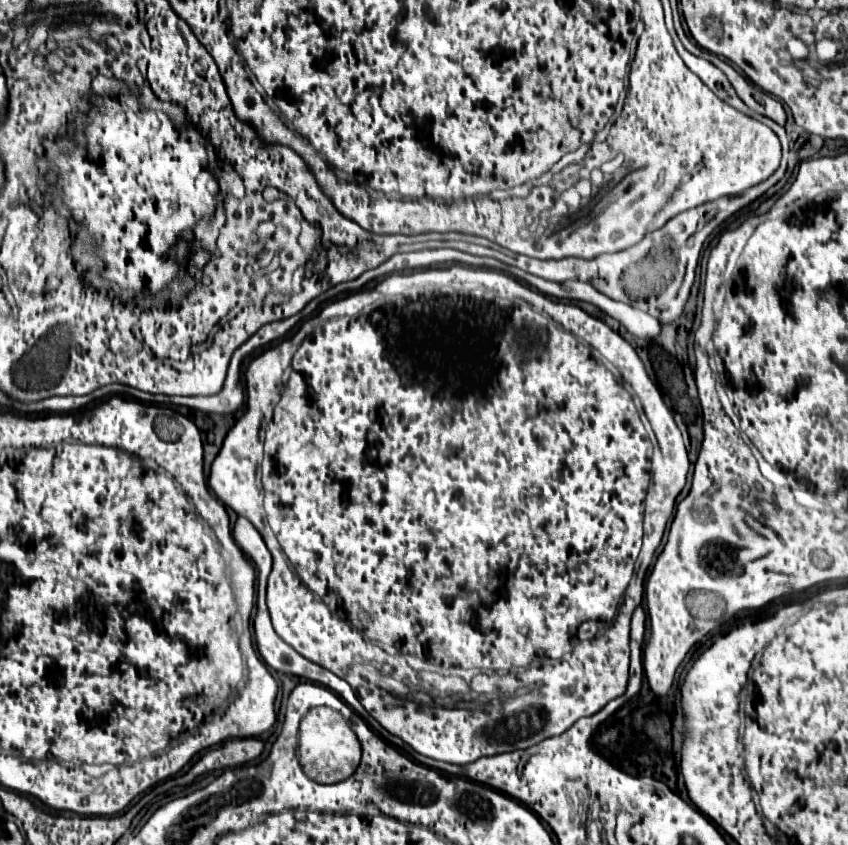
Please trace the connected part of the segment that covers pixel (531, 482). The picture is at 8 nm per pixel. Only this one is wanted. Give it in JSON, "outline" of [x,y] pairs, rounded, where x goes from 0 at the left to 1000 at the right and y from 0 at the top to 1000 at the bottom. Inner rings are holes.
{"outline":[[[531,310],[507,317],[472,320],[453,329],[439,343],[393,355],[373,376],[358,381],[343,401],[302,421],[288,443],[292,466],[290,490],[267,514],[250,547],[245,573],[267,599],[302,622],[321,653],[323,667],[316,682],[316,722],[325,750],[351,774],[358,774],[370,786],[408,805],[434,845],[493,892],[547,907],[568,895],[625,885],[632,878],[658,871],[679,852],[703,845],[719,828],[736,821],[743,786],[743,729],[757,714],[762,675],[778,646],[781,630],[795,604],[795,592],[809,573],[814,547],[792,484],[774,459],[774,451],[762,443],[750,414],[729,393],[677,360],[642,350],[604,324],[597,327],[587,322],[592,320],[544,314]],[[308,544],[311,570],[302,563]],[[467,804],[476,804],[486,819],[546,820],[548,813],[557,819],[583,819],[580,833],[592,833],[592,843],[587,843],[590,850],[575,843],[495,836],[467,824]]]}

